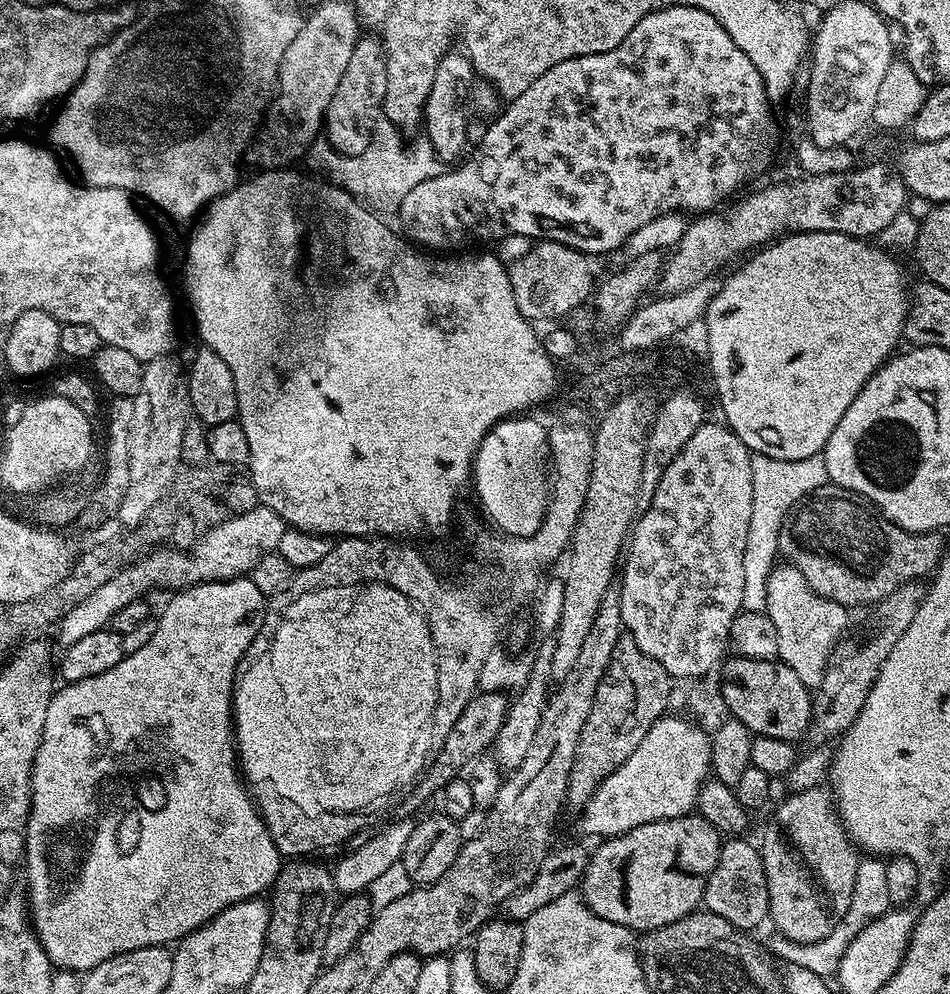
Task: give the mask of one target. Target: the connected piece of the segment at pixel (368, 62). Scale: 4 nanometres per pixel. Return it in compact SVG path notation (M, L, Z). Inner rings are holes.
M372 34L363 35L356 41L350 63L325 112L324 134L327 134L333 149L348 156L360 155L373 143L372 134L366 122L381 116L388 96L388 64L385 61L383 41Z

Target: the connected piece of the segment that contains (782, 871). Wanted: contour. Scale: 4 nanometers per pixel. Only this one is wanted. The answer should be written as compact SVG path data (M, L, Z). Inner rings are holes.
M819 786L786 795L772 816L772 825L764 836L762 855L769 894L768 914L773 924L792 944L822 942L834 926L850 910L855 892L858 852L844 830L834 807L834 797L827 787Z

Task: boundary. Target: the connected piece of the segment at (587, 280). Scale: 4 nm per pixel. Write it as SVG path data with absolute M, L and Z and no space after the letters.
M544 240L543 242L536 242L533 244L536 245L534 245L533 248L529 250L529 252L522 253L521 256L518 257L517 260L513 262L513 264L509 263L507 265L508 277L510 278L510 286L514 290L514 302L518 302L518 310L530 322L537 322L536 320L552 320L548 322L556 322L559 321L556 320L559 318L559 316L561 316L561 318L564 318L567 317L569 314L575 312L577 308L581 307L581 305L583 305L585 301L587 301L584 299L586 299L587 296L591 294L592 268L590 265L588 265L589 257L585 255L585 253L576 251L575 248L568 247L567 244L558 244L554 240Z

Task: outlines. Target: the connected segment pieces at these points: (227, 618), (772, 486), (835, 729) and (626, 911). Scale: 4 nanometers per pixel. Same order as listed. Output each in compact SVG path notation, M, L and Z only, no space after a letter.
M241 578L229 580L227 583L206 583L196 584L189 590L179 591L168 604L168 609L160 616L160 625L156 629L151 629L148 641L143 644L138 651L125 655L124 661L114 670L108 670L106 674L100 674L98 678L88 678L77 684L68 684L64 689L57 691L53 695L50 706L46 710L46 726L42 730L42 738L38 746L36 761L32 763L32 802L28 819L26 821L26 835L24 838L24 855L26 857L26 883L28 885L28 903L30 905L30 920L34 925L36 937L40 940L40 945L46 950L48 959L52 961L57 969L68 969L79 974L87 973L88 969L106 962L123 952L138 950L139 948L155 948L157 946L168 946L173 942L179 942L185 936L195 932L208 921L216 917L219 912L226 910L231 904L237 904L243 900L250 900L261 895L263 888L266 890L273 887L273 883L278 871L282 867L282 855L275 848L275 844L270 838L268 828L264 824L264 819L256 810L256 805L249 796L245 781L238 775L237 749L234 747L234 727L233 727L233 684L236 683L238 669L241 667L240 659L245 659L248 647L257 643L260 635L260 628L264 624L266 609L266 598L254 586L251 578Z
M759 454L752 457L752 517L750 534L746 534L746 552L748 553L748 588L756 596L756 588L766 588L768 576L772 573L774 561L780 547L780 529L786 523L786 517L801 500L809 494L821 491L823 484L829 483L828 471L823 455L811 456L805 460L775 460Z
M911 580L898 586L898 590L891 592L874 608L877 618L884 623L884 629L874 633L861 648L854 649L837 668L832 666L825 671L824 680L820 687L815 689L812 698L812 720L808 723L806 733L809 745L827 745L833 741L834 736L836 736L835 738L843 737L844 733L848 731L848 727L853 724L862 710L862 706L866 704L866 698L886 662L886 658L890 658L890 650L894 650L898 638L902 638L902 634L906 634L906 626L910 626L910 622L914 622L914 614L918 614L918 606L924 601L925 591L925 585L919 580Z
M689 814L673 820L643 824L621 836L607 837L599 844L589 855L588 866L580 883L581 899L596 916L643 934L681 920L701 907L707 880L719 862L722 836L701 815Z

